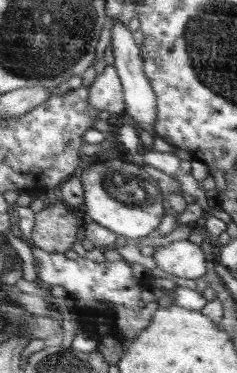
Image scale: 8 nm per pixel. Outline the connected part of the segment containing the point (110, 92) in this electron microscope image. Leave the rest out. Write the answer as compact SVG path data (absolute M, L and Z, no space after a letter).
M114 65L106 67L101 76L95 79L90 91L90 102L100 111L112 114L124 111L123 87Z

